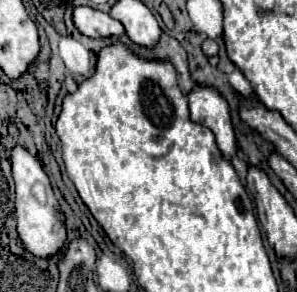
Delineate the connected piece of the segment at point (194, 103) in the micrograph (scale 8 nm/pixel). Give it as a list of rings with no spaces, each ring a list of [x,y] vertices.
[[[197,86],[189,96],[191,120],[207,126],[217,140],[217,146],[225,160],[231,160],[237,154],[237,140],[233,134],[229,106],[213,88]]]

